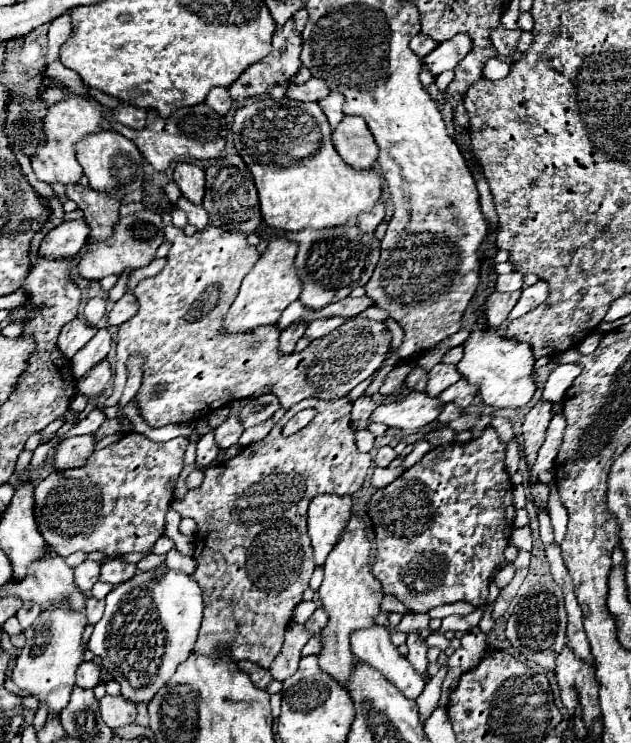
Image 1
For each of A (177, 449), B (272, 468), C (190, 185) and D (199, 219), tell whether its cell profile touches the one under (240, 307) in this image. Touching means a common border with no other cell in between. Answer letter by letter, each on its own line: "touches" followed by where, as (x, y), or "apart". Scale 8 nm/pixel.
A: apart
B: apart
C: apart
D: apart

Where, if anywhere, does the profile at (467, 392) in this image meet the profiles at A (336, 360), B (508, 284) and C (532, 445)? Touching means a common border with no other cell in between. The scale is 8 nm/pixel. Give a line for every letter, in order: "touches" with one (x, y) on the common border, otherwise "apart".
A: apart
B: apart
C: apart

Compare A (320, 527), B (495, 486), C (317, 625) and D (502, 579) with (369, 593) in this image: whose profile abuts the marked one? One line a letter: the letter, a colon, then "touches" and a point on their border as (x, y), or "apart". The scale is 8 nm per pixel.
A: touches (338, 540)
B: touches (376, 578)
C: touches (327, 616)
D: apart

